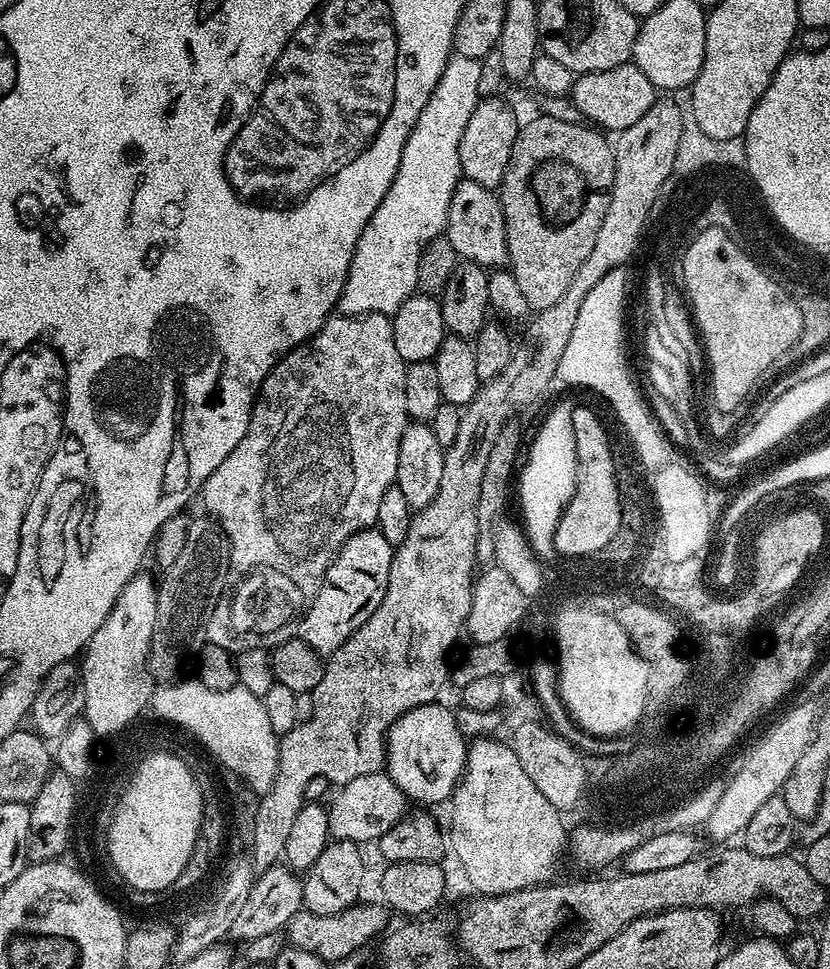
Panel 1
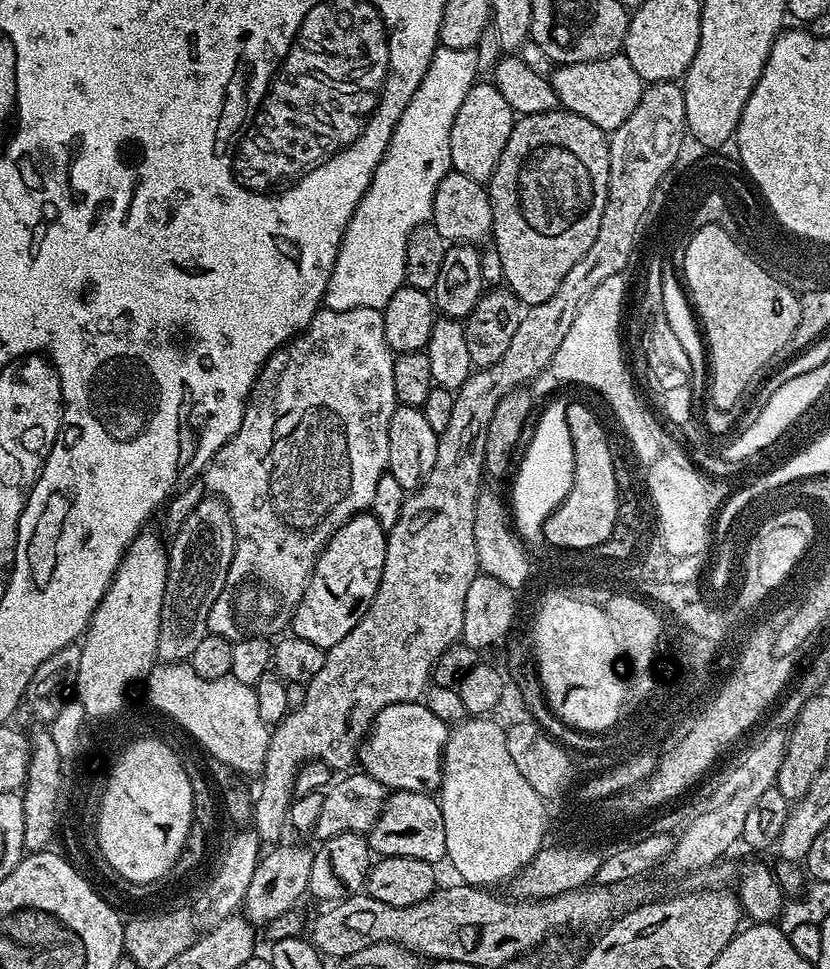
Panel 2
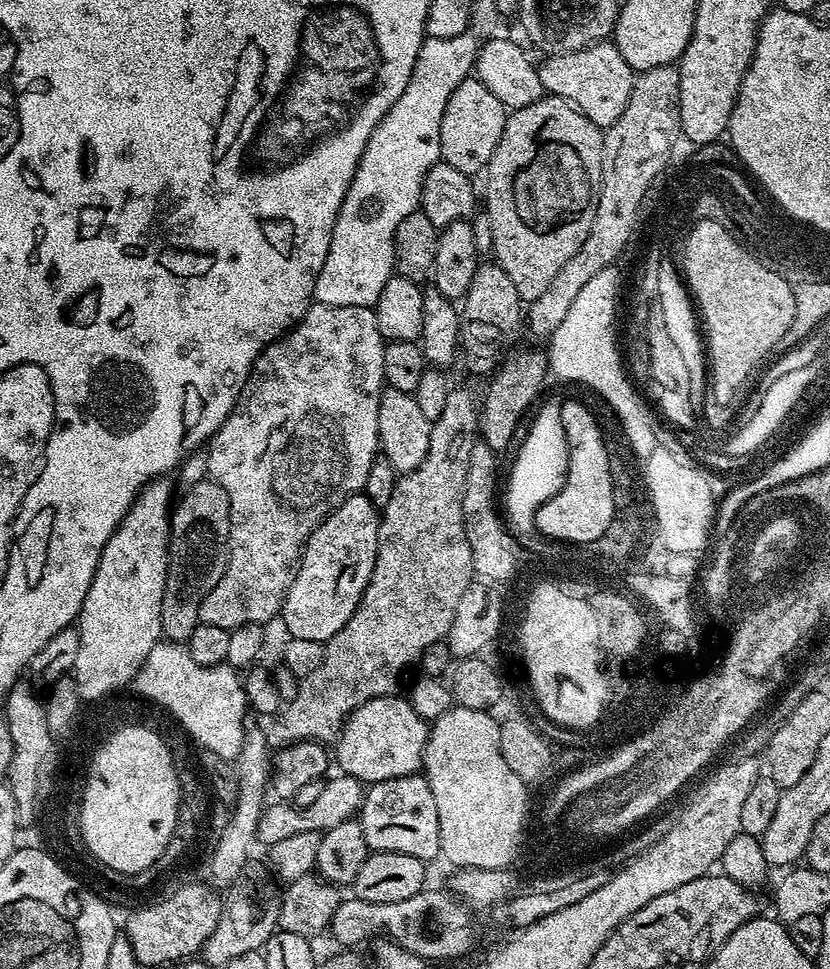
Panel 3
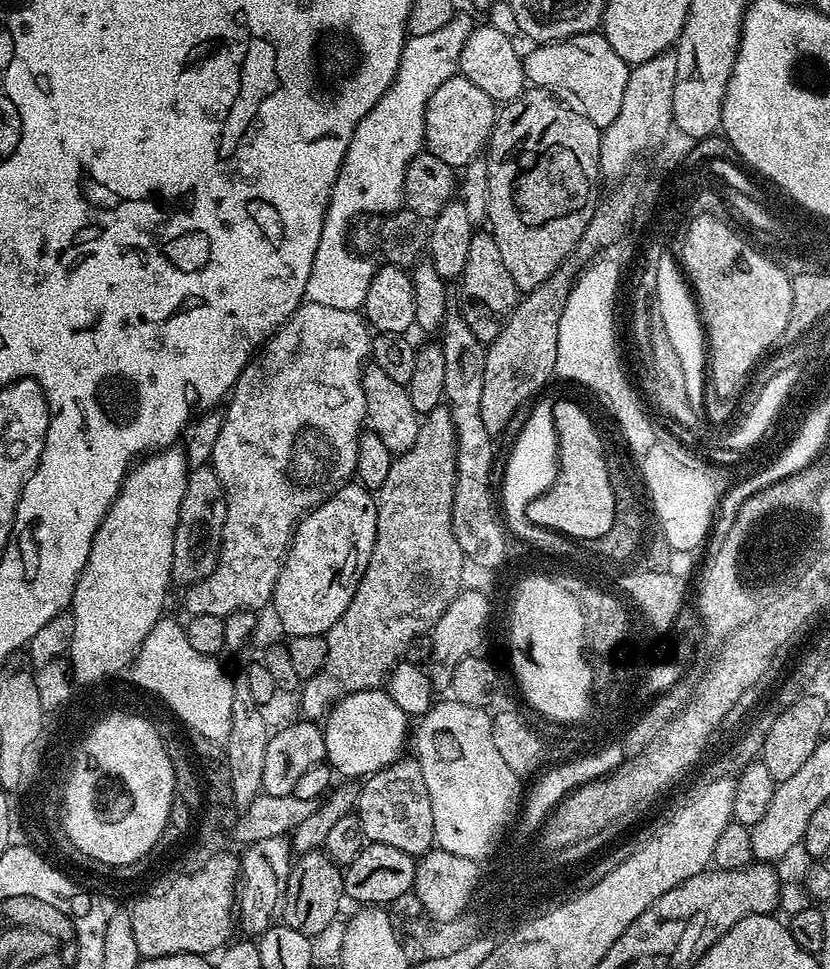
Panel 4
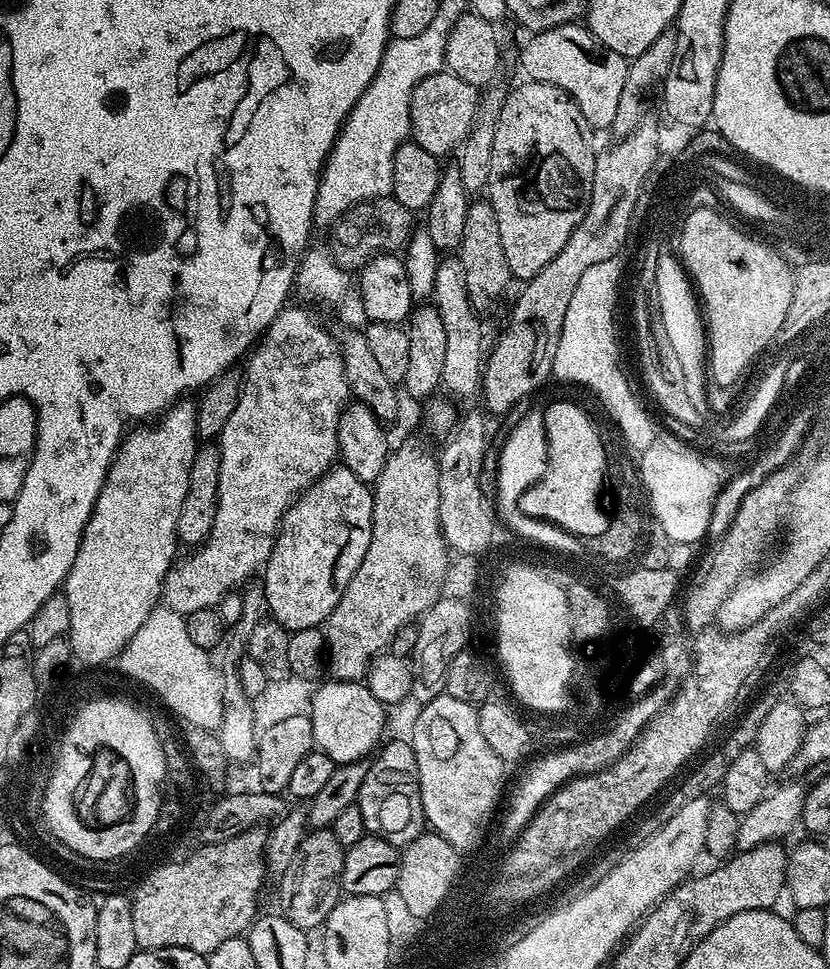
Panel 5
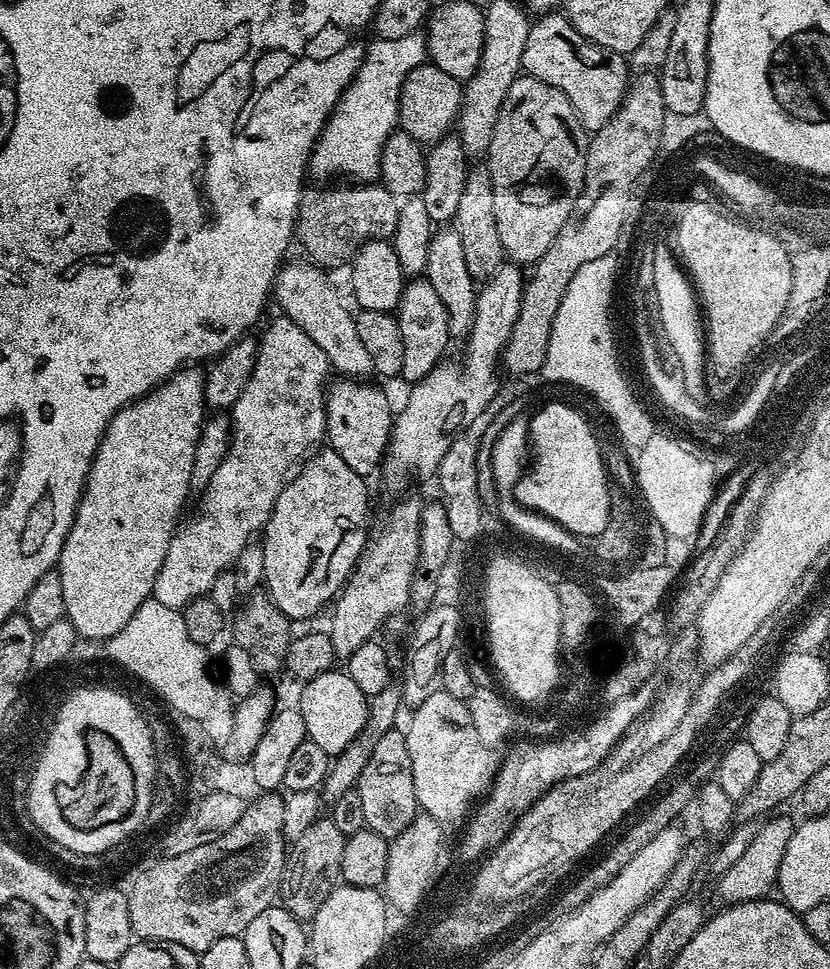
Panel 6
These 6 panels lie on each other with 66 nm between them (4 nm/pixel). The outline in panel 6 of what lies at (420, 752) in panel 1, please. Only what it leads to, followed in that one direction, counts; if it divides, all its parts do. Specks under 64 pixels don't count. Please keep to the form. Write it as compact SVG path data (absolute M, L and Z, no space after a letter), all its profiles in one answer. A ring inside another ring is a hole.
M338 671L323 672L318 674L318 678L307 681L298 707L307 739L318 742L329 758L335 758L339 752L350 747L366 726L368 716L369 697L364 696L347 671Z

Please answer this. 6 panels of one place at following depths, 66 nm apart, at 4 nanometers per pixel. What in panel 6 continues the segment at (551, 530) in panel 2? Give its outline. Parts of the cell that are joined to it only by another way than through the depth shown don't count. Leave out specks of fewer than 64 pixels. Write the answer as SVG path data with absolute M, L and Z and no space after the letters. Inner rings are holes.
M545 403L543 408L531 413L528 426L530 441L530 463L520 480L516 483L514 497L520 507L529 512L548 517L556 524L561 524L566 531L596 532L604 528L606 501L604 500L604 476L600 476L600 456L596 453L596 443L589 436L584 420L569 407L553 407Z

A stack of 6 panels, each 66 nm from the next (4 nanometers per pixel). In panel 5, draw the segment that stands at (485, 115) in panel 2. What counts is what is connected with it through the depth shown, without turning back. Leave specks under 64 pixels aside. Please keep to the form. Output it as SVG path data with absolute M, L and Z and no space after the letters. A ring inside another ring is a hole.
M450 71L435 72L422 78L410 98L411 139L431 156L445 158L452 151L453 155L471 134L481 101L478 89L462 82L462 78Z

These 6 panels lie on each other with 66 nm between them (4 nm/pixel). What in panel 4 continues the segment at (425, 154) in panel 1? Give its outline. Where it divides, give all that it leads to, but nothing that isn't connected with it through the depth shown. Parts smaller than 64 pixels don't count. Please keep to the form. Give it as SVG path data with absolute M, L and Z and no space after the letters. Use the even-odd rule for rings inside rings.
M457 11L441 29L405 39L394 82L386 90L386 94L378 98L370 114L362 118L350 138L350 146L346 150L336 185L332 187L326 206L322 238L318 238L318 250L314 250L310 278L306 281L305 301L351 312L363 309L366 290L370 290L377 265L371 264L367 255L350 247L348 219L351 216L360 218L365 214L387 214L397 211L404 204L404 175L408 164L425 147L424 119L430 94L434 94L434 90L438 90L442 82L457 75L466 38L474 27L472 18L474 16L471 11Z

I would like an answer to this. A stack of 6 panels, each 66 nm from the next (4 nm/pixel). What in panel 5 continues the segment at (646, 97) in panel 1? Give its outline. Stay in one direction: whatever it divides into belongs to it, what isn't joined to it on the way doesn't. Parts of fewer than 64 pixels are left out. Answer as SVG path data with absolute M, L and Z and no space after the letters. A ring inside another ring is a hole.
M573 22L555 25L552 29L542 30L527 37L524 49L520 52L520 64L524 67L524 76L529 80L546 82L550 86L558 86L578 106L578 110L586 118L593 130L611 129L614 114L618 114L618 101L622 95L622 85L626 83L626 70L629 61L622 54L614 54L614 50L604 47L596 41L596 37L588 31L583 23Z

